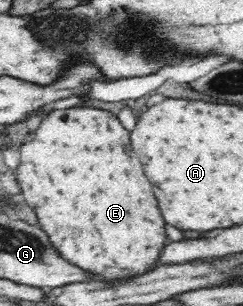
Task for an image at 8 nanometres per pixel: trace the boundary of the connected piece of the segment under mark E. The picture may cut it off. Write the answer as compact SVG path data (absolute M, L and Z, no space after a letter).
M87 106L51 110L31 136L33 140L17 146L17 181L25 202L35 211L39 224L49 234L49 241L63 258L85 270L103 274L107 280L142 275L157 266L158 254L169 241L163 230L165 220L155 204L143 166L129 146L129 132L115 114Z

